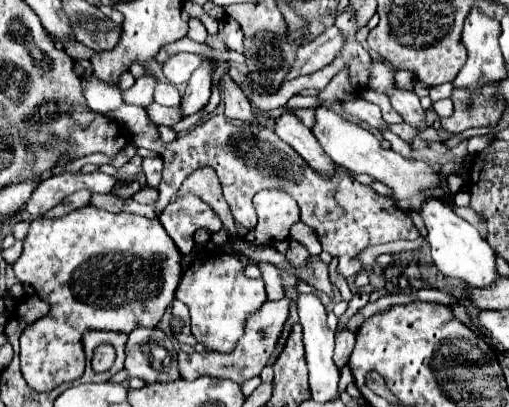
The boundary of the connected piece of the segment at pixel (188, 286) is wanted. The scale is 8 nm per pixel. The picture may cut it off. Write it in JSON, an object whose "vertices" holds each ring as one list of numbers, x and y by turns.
{"vertices":[[222,252,212,258,194,260,182,276,176,298,182,300,190,310,194,338,204,344,206,350,230,352,240,334,244,334,248,318,266,302,266,290,262,280,252,280,244,274,244,264,236,254]]}

